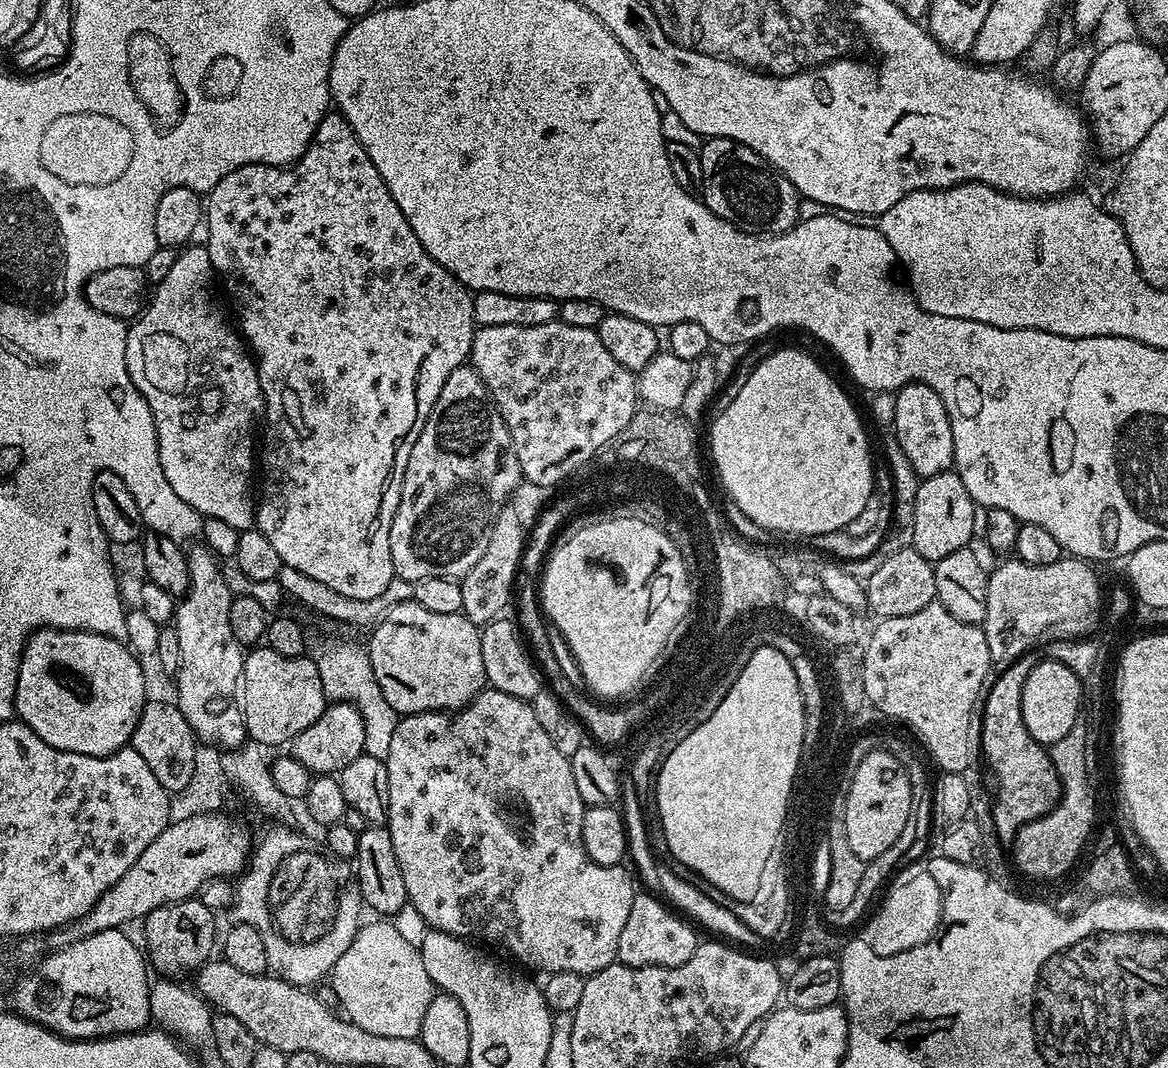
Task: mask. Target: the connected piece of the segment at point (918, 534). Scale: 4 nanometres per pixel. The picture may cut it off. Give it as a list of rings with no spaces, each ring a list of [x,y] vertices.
[[[955,470],[934,474],[921,479],[918,498],[914,498],[914,532],[910,547],[922,558],[933,562],[962,550],[973,542],[972,535],[978,532],[978,505],[970,498],[966,486]]]

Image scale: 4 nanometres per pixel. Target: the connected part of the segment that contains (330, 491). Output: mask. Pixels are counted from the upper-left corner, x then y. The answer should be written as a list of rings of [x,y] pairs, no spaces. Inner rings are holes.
[[[329,114],[325,116],[324,121],[318,126],[313,143],[304,155],[291,166],[277,166],[274,164],[247,164],[238,170],[234,170],[226,178],[222,178],[218,182],[218,186],[214,186],[211,192],[206,196],[206,231],[208,240],[206,247],[212,266],[217,277],[224,279],[224,284],[228,287],[228,292],[232,295],[232,300],[236,303],[236,308],[240,311],[240,324],[238,320],[238,328],[242,333],[243,339],[250,345],[251,351],[254,353],[256,367],[260,373],[260,385],[264,391],[264,414],[262,417],[262,451],[258,456],[258,464],[262,469],[264,467],[264,476],[268,481],[264,484],[264,493],[259,493],[258,503],[254,508],[254,524],[255,527],[262,533],[266,534],[267,540],[274,546],[274,550],[278,550],[278,558],[281,565],[293,567],[295,571],[300,571],[306,574],[309,578],[314,578],[317,582],[322,582],[325,586],[330,586],[331,590],[337,591],[338,594],[345,595],[346,598],[354,599],[374,599],[386,591],[390,585],[394,573],[392,571],[392,559],[390,558],[390,526],[394,522],[394,514],[398,510],[398,506],[390,506],[384,514],[384,522],[378,524],[378,504],[382,504],[382,480],[386,476],[392,452],[394,452],[394,442],[398,440],[398,436],[404,434],[404,430],[410,426],[410,420],[414,416],[414,406],[412,400],[408,400],[402,408],[406,408],[406,412],[402,410],[402,414],[406,414],[406,418],[400,418],[398,422],[398,396],[400,392],[404,392],[404,396],[412,396],[412,392],[436,392],[442,394],[442,386],[446,382],[446,378],[450,378],[450,374],[454,374],[454,370],[465,367],[466,361],[472,354],[472,333],[476,331],[478,325],[476,319],[472,317],[472,298],[473,293],[465,288],[464,284],[457,276],[451,276],[449,272],[439,262],[434,259],[429,252],[422,246],[422,242],[418,242],[418,238],[414,234],[414,230],[410,226],[410,222],[406,218],[406,214],[402,212],[398,206],[398,202],[394,202],[394,198],[390,194],[390,190],[386,186],[386,182],[382,178],[382,174],[378,174],[378,166],[374,166],[374,162],[370,162],[370,154],[366,154],[366,150],[362,146],[362,142],[358,142],[358,138],[354,134],[354,130],[344,121],[344,117],[339,114]]]

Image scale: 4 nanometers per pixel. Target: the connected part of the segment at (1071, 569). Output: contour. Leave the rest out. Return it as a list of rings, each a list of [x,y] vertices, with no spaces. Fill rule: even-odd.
[[[1008,558],[1001,568],[991,569],[988,577],[988,597],[986,598],[986,618],[983,622],[986,646],[990,646],[993,665],[1013,664],[1019,656],[1033,647],[1032,643],[1043,632],[1051,630],[1055,624],[1067,620],[1080,620],[1088,616],[1100,604],[1100,580],[1091,563],[1079,558],[1061,558],[1050,566],[1030,566],[1015,558]]]

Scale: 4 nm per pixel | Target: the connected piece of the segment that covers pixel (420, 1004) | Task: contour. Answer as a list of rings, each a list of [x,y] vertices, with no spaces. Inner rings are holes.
[[[382,918],[374,922],[363,923],[357,929],[346,953],[335,963],[330,973],[332,988],[344,1008],[345,1017],[367,1033],[378,1034],[379,1037],[417,1039],[420,1035],[422,1018],[425,1017],[426,1006],[434,995],[432,979],[426,974],[425,963],[422,962],[420,949],[399,936],[393,921]]]

